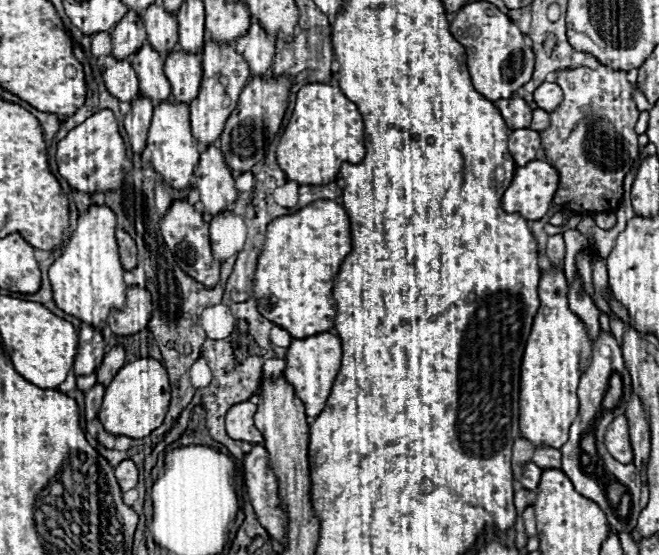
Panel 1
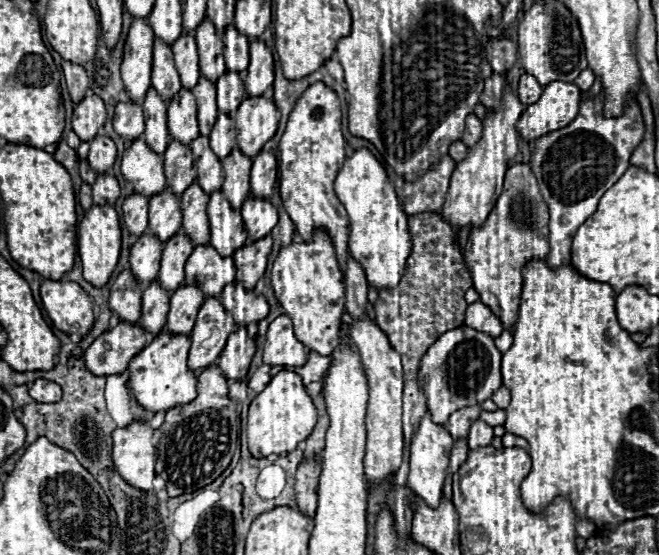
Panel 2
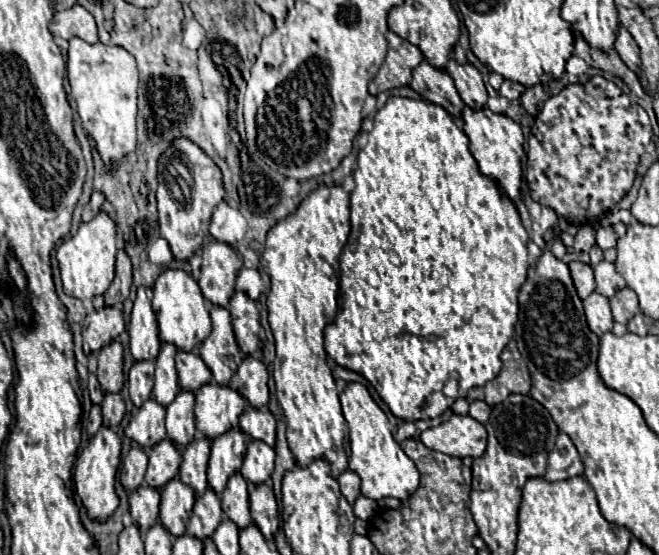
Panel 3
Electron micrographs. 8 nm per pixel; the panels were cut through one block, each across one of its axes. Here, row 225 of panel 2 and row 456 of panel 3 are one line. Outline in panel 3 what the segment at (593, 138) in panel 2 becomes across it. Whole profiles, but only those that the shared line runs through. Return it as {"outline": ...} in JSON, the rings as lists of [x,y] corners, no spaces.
{"outline":[[[560,432],[556,438],[556,446],[548,456],[548,468],[546,468],[544,480],[556,482],[562,478],[572,478],[572,476],[582,476],[582,474],[584,474],[584,464],[582,464],[580,452],[576,450],[572,438]]]}

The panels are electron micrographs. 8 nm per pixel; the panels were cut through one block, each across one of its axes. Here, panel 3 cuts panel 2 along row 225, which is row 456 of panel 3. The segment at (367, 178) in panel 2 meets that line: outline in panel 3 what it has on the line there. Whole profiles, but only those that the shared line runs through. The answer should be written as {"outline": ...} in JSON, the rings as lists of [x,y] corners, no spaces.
{"outline":[[[350,382],[346,390],[340,394],[342,412],[350,426],[350,460],[348,470],[356,472],[362,480],[362,494],[366,498],[410,498],[418,490],[420,474],[414,462],[404,454],[400,444],[392,438],[388,428],[388,418],[380,410],[380,406],[372,400],[366,386],[358,382]]]}

